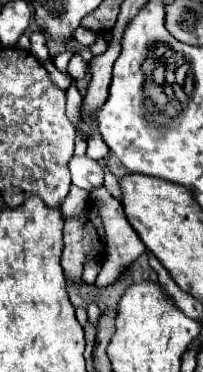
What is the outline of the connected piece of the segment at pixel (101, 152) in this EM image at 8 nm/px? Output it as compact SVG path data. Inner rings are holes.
M91 126L91 128L93 128L93 136L89 136L89 142L87 142L87 156L93 160L105 158L109 154L109 148L101 140L101 136L97 136L97 126Z

